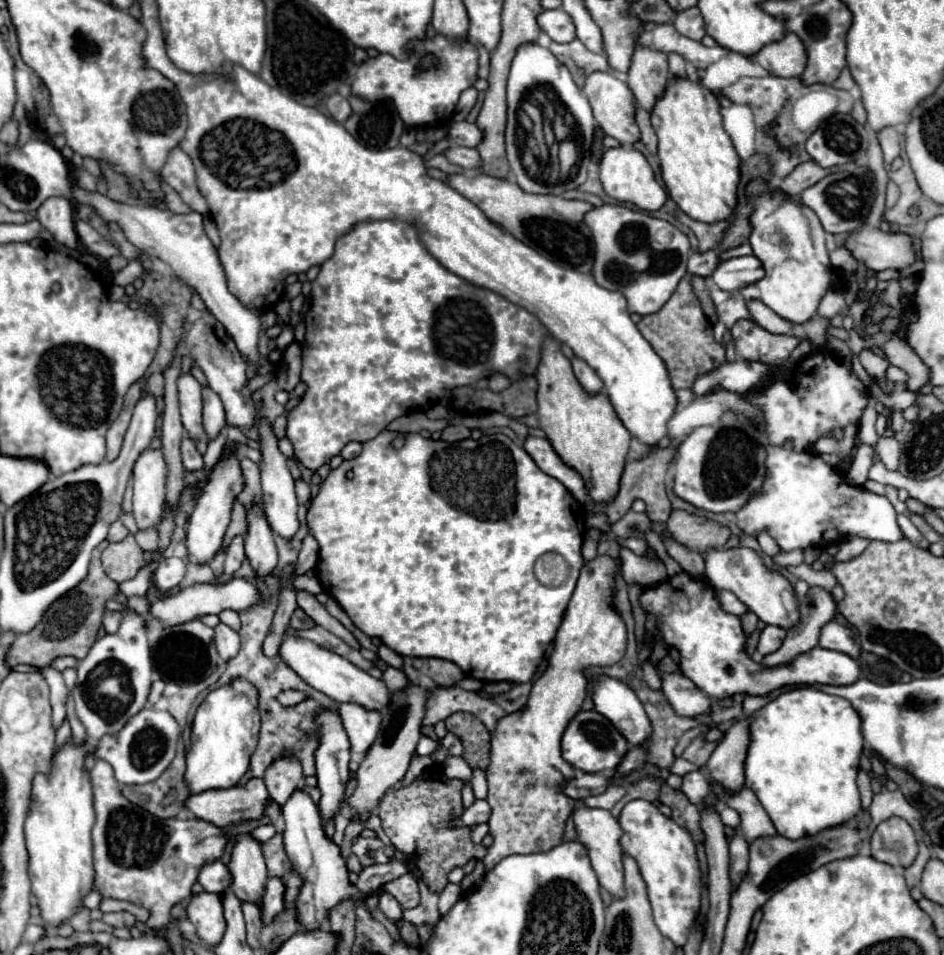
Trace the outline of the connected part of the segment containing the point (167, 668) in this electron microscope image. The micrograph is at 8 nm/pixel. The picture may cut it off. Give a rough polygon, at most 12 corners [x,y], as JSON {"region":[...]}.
{"region":[[198,619],[166,627],[156,671],[180,685],[218,663],[214,629]]}

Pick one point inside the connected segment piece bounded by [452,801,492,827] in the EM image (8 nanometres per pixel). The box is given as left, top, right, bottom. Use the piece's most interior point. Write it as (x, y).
(479, 812)

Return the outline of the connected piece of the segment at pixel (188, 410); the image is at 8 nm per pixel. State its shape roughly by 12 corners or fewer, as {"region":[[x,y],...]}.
{"region":[[188,373],[178,379],[182,425],[196,441],[202,427],[200,383]]}

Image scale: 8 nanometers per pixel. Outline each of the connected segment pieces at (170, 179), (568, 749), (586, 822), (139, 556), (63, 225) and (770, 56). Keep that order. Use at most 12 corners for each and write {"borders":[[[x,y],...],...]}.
{"borders":[[[172,149],[160,169],[194,213],[206,213],[196,187],[194,165],[182,149]],[[580,711],[562,737],[576,769],[616,769],[628,741],[594,711]],[[578,801],[572,809],[578,841],[598,881],[624,895],[622,829],[604,809]],[[134,535],[102,551],[106,575],[134,579],[146,565]],[[50,197],[36,219],[54,239],[76,247],[72,203]],[[794,33],[752,59],[776,77],[798,77],[806,51]]]}

